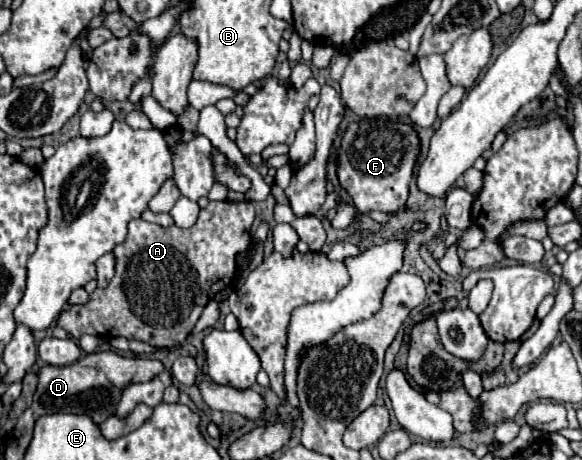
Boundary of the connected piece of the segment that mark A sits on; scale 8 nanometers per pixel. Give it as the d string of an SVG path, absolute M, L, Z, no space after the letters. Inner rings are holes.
M210 201L206 209L200 211L198 221L188 229L162 227L156 223L148 223L144 219L132 219L128 223L128 237L124 243L116 245L112 251L116 257L116 275L104 289L96 289L90 295L86 305L70 305L60 317L58 325L66 329L76 341L90 333L102 337L126 337L144 341L156 347L174 347L186 341L188 333L196 325L202 309L208 301L214 299L216 293L224 291L236 273L236 257L246 253L250 247L250 227L254 221L254 205L250 201L232 203L232 201Z

